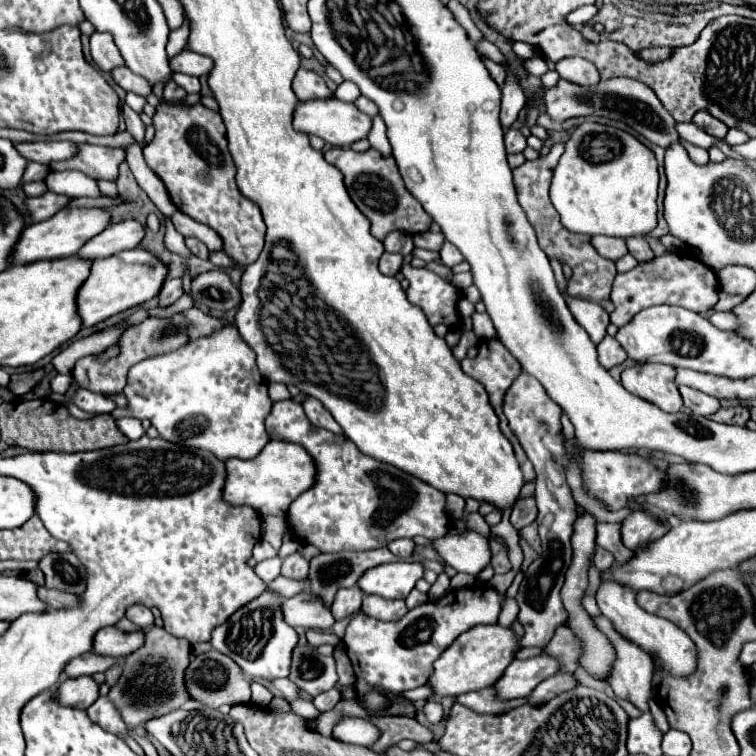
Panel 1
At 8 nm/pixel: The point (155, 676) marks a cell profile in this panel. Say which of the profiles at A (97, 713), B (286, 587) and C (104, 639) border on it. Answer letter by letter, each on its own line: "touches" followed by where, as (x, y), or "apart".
A: touches (119, 711)
B: apart
C: touches (139, 647)

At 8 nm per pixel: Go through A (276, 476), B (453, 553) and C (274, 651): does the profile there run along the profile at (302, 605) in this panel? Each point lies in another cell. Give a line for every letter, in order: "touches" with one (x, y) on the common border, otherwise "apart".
A: apart
B: apart
C: touches (284, 618)

